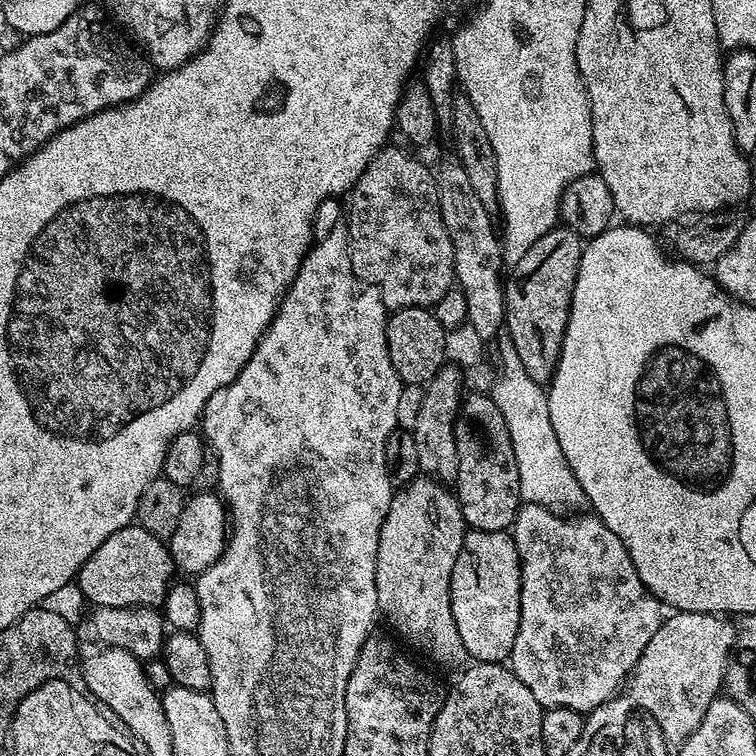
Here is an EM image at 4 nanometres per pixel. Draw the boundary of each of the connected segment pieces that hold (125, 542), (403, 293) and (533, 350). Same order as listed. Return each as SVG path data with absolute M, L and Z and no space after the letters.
M130 523L114 530L80 567L78 583L85 601L98 608L156 608L163 605L164 593L173 583L174 565L163 539L141 524Z
M393 146L381 148L380 153L369 162L358 182L346 196L346 219L348 222L348 253L352 269L358 279L365 280L368 284L373 284L382 294L382 302L385 308L395 310L398 308L432 308L446 294L448 288L453 287L456 271L454 270L454 246L450 246L450 234L446 234L446 226L442 222L442 214L438 206L438 194L436 193L436 178L433 169L427 168L420 160L415 160L411 156L411 151Z
M563 226L552 228L516 264L511 265L509 274L504 280L504 328L507 339L514 342L514 350L518 350L518 358L522 358L522 366L526 366L526 374L541 386L551 381L556 372L556 363L560 357L560 344L566 334L568 311L574 294L574 282L578 278L578 266L584 253L582 238L574 230Z

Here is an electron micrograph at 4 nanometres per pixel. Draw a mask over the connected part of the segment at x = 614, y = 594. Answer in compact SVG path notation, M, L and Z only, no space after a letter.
M525 503L516 514L516 520L510 529L512 541L516 543L520 559L520 621L518 622L518 638L514 638L514 650L510 657L510 667L516 677L538 698L541 708L569 708L581 714L593 712L598 706L606 703L624 687L630 673L642 658L642 650L646 650L646 642L654 638L654 630L658 630L662 619L662 605L648 592L648 587L638 578L638 570L634 570L634 562L622 546L622 538L601 522L595 514L588 516L559 516L559 511L542 504Z

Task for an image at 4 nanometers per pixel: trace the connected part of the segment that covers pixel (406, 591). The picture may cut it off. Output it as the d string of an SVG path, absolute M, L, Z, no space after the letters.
M421 474L393 491L390 510L386 510L378 538L376 607L379 615L388 619L389 626L401 641L409 640L436 664L460 664L469 659L466 646L462 646L458 626L454 626L454 610L450 602L450 574L454 574L454 562L458 562L458 550L462 550L465 531L464 515L453 489Z

